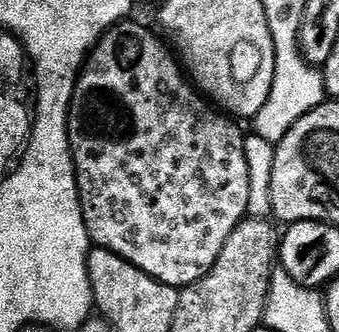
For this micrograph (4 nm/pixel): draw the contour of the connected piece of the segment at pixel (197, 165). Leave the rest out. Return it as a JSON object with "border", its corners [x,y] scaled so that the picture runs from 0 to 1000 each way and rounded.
{"border":[[[383,69],[339,72],[301,111],[271,160],[260,202],[239,220],[245,223],[242,265],[254,274],[254,389],[245,392],[242,413],[233,422],[227,413],[224,422],[224,503],[251,563],[254,554],[265,563],[254,681],[286,744],[330,753],[342,768],[389,789],[389,801],[425,813],[425,825],[534,873],[558,867],[584,843],[599,843],[628,813],[631,792],[649,777],[673,717],[696,693],[708,666],[729,660],[735,639],[726,636],[737,627],[737,482],[726,473],[726,422],[714,413],[711,392],[699,386],[702,373],[667,337],[634,322],[563,250],[528,172],[522,166],[513,172],[490,148],[487,127],[448,87],[428,84],[419,72]]]}

